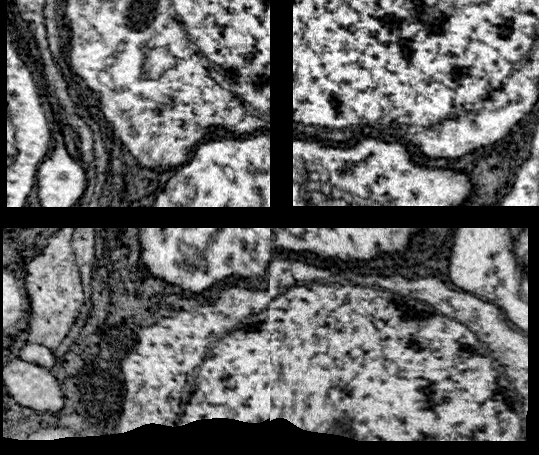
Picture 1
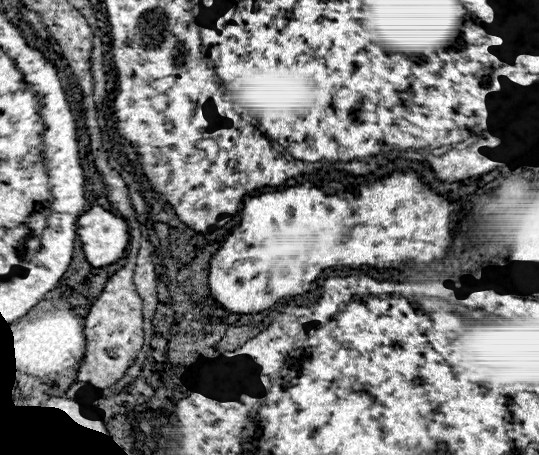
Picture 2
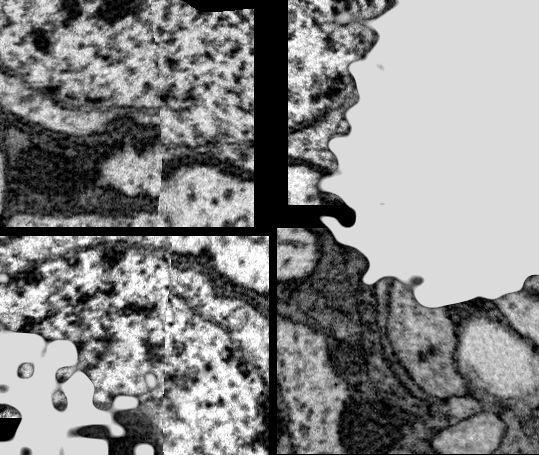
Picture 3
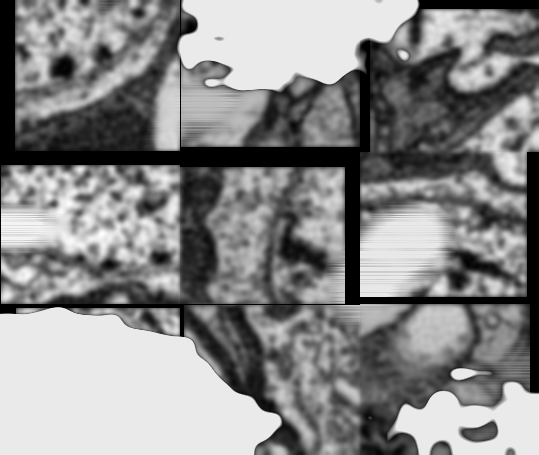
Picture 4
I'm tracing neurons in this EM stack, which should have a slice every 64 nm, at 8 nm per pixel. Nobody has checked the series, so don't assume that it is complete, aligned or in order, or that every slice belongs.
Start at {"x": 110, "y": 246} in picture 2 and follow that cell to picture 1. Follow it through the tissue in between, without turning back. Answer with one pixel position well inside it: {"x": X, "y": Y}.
{"x": 60, "y": 181}

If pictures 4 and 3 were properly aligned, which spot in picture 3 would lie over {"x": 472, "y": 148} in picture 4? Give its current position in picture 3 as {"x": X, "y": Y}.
{"x": 284, "y": 325}

